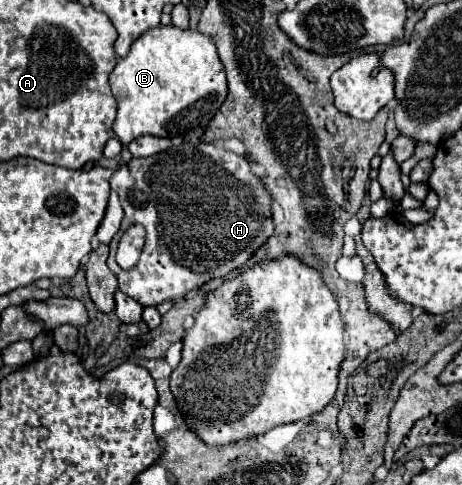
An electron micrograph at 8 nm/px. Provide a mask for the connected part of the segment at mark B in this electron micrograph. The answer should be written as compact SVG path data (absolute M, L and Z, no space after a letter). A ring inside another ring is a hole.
M159 24L137 38L129 54L113 68L109 84L117 100L113 132L123 146L143 134L201 138L229 94L225 66L217 56L213 38L191 28L181 30L173 24Z

